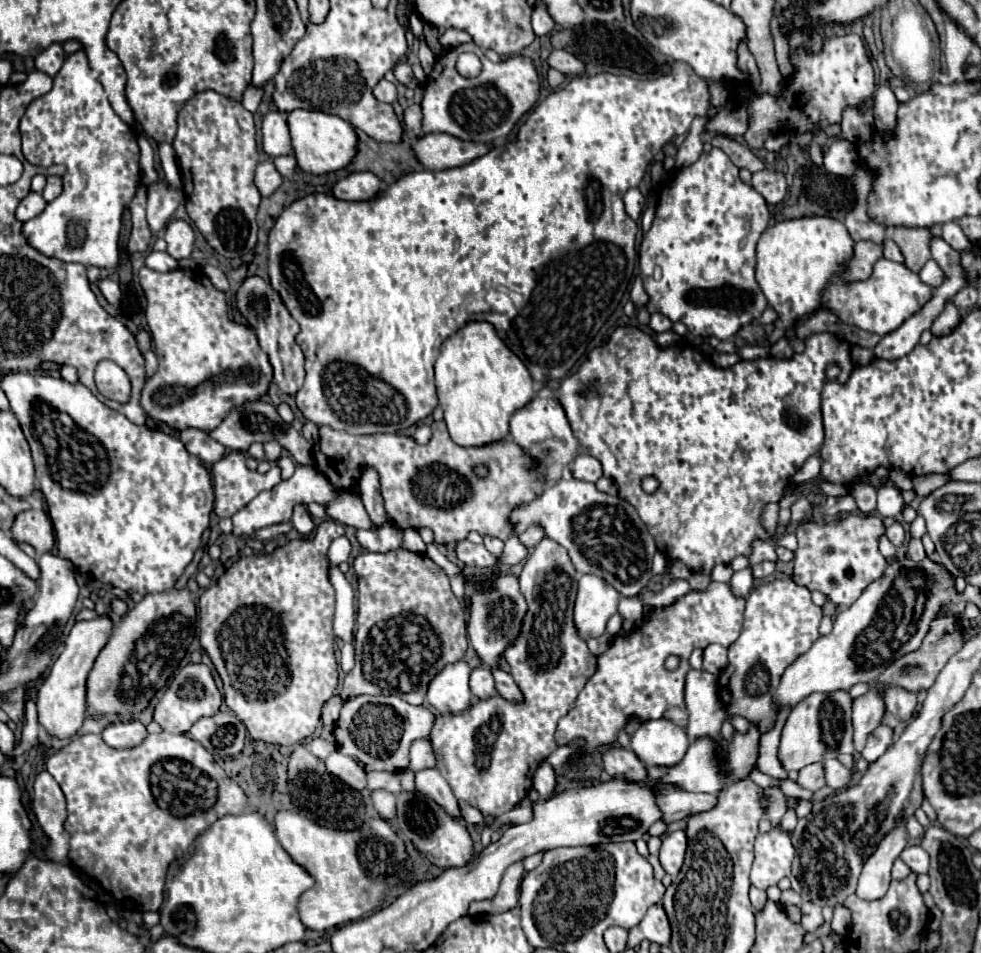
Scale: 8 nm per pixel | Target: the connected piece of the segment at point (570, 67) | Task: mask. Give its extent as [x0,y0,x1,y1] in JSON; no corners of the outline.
[549,49,585,75]

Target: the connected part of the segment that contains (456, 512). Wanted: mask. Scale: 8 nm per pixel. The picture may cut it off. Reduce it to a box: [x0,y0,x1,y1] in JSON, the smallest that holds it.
[313,421,543,545]

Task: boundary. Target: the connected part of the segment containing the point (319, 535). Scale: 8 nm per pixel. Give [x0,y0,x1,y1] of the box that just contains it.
[199,519,345,745]

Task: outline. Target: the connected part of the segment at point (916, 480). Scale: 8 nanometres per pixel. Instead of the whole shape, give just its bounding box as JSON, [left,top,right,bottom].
[913,473,951,497]

